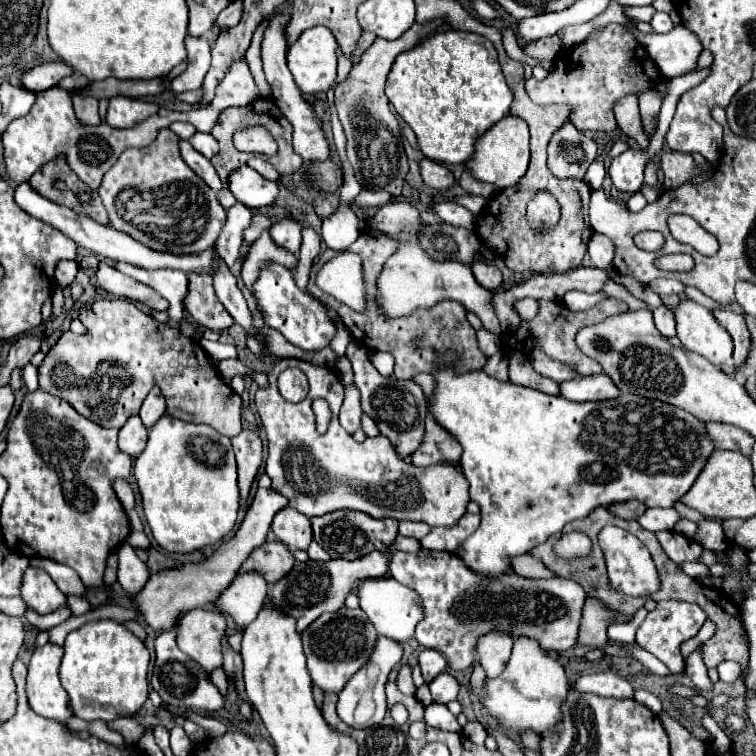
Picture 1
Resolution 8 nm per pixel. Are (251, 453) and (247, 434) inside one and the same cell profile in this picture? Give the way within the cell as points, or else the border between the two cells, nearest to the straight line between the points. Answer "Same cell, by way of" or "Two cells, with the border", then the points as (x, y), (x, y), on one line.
Same cell, by way of (242, 443)

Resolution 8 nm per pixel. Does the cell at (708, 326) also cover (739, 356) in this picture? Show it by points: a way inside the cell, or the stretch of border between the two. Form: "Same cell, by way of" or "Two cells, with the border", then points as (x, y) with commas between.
Two cells, with the border (711, 310), (712, 315), (730, 333), (731, 340), (733, 340), (733, 358), (731, 360)

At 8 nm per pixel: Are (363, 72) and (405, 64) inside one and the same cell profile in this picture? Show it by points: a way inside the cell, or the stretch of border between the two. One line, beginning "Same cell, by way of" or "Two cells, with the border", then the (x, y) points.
Two cells, with the border (402, 125), (400, 118), (395, 114), (385, 94), (385, 84), (388, 75), (394, 61), (402, 53), (413, 49), (433, 33)

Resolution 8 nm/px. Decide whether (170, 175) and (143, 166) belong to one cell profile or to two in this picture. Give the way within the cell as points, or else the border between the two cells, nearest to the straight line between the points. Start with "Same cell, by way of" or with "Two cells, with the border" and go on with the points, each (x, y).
Same cell, by way of (158, 172)

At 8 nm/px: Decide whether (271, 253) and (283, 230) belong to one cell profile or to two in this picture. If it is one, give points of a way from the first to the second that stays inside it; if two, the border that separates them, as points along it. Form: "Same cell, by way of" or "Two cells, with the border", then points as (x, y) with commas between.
Two cells, with the border (269, 231), (272, 241), (278, 247), (297, 255)

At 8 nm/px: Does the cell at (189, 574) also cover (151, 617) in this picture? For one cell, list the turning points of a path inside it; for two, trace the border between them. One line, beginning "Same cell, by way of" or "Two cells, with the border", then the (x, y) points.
Same cell, by way of (167, 594)

